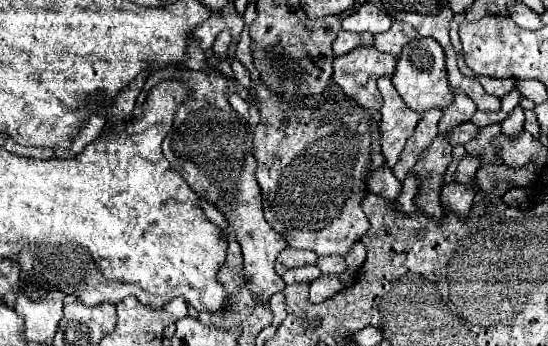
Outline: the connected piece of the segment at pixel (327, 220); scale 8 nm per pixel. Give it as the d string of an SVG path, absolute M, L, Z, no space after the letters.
M231 60L234 79L251 90L251 94L259 100L259 124L255 128L253 154L257 160L257 182L261 186L263 196L263 212L265 220L271 224L275 232L279 232L291 248L297 250L313 250L319 256L325 254L341 254L345 256L353 242L357 242L365 230L369 228L369 220L361 210L361 200L367 194L367 184L363 182L363 174L369 166L371 152L371 118L369 114L353 106L349 100L341 104L323 104L321 108L307 108L295 102L283 102L277 94L273 94L263 82L253 82L249 78L247 68Z

